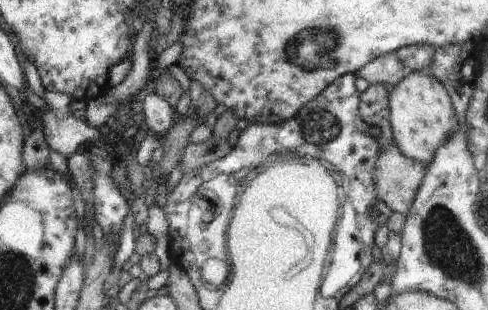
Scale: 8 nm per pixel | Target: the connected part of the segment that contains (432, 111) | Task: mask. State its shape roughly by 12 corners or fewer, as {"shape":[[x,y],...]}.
{"shape":[[419,71],[389,88],[393,144],[424,166],[458,128],[445,88]]}

